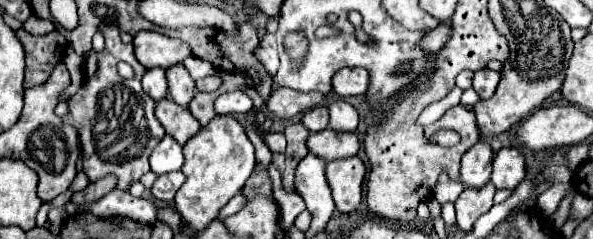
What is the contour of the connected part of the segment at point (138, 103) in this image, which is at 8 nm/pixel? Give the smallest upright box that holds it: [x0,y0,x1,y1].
[65,23,165,191]

